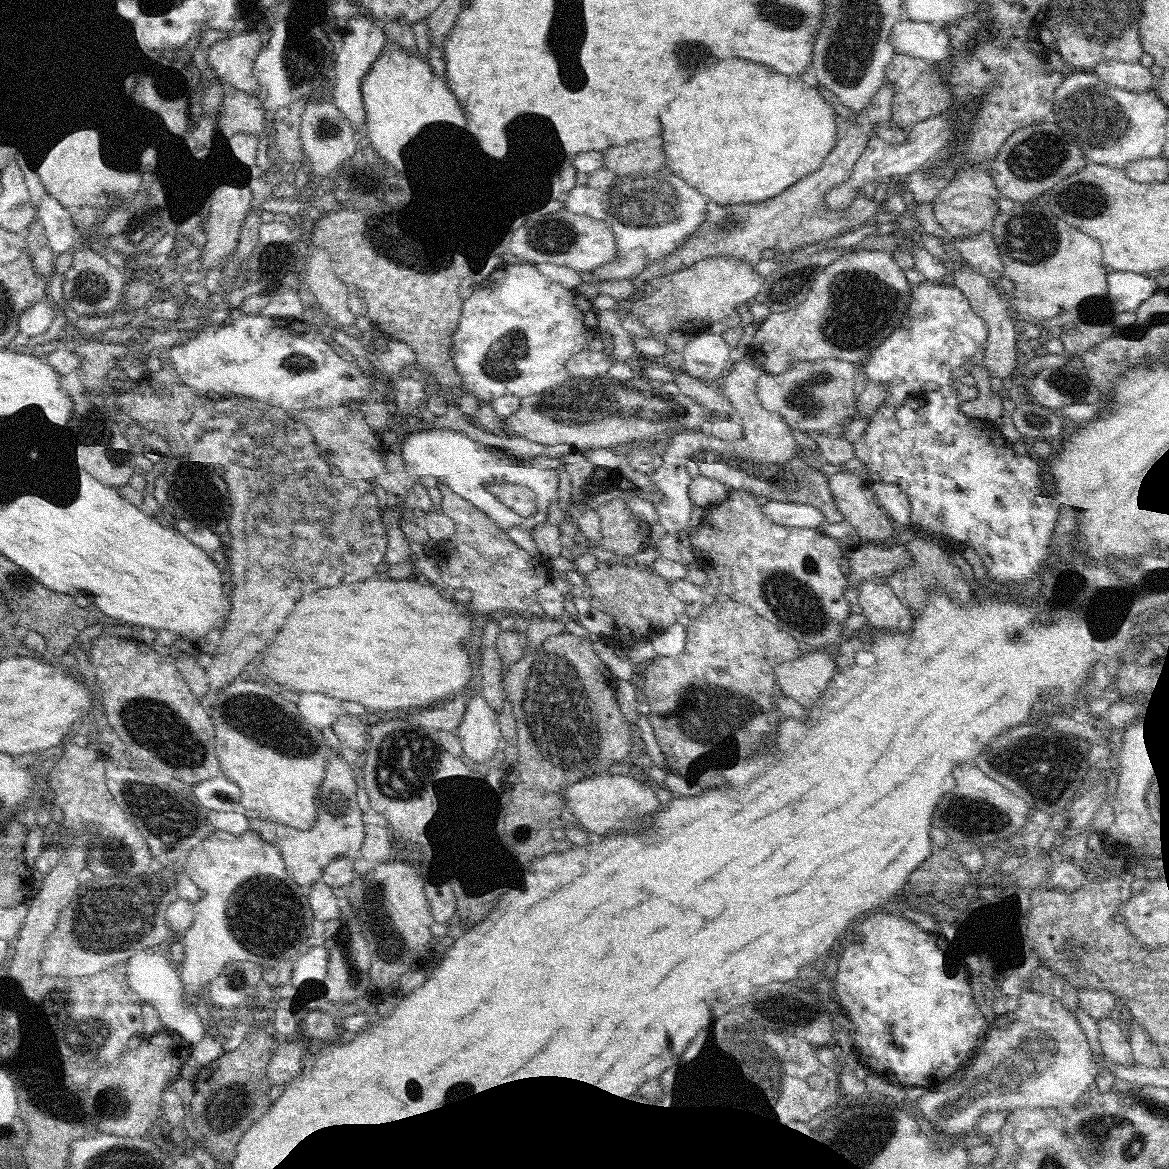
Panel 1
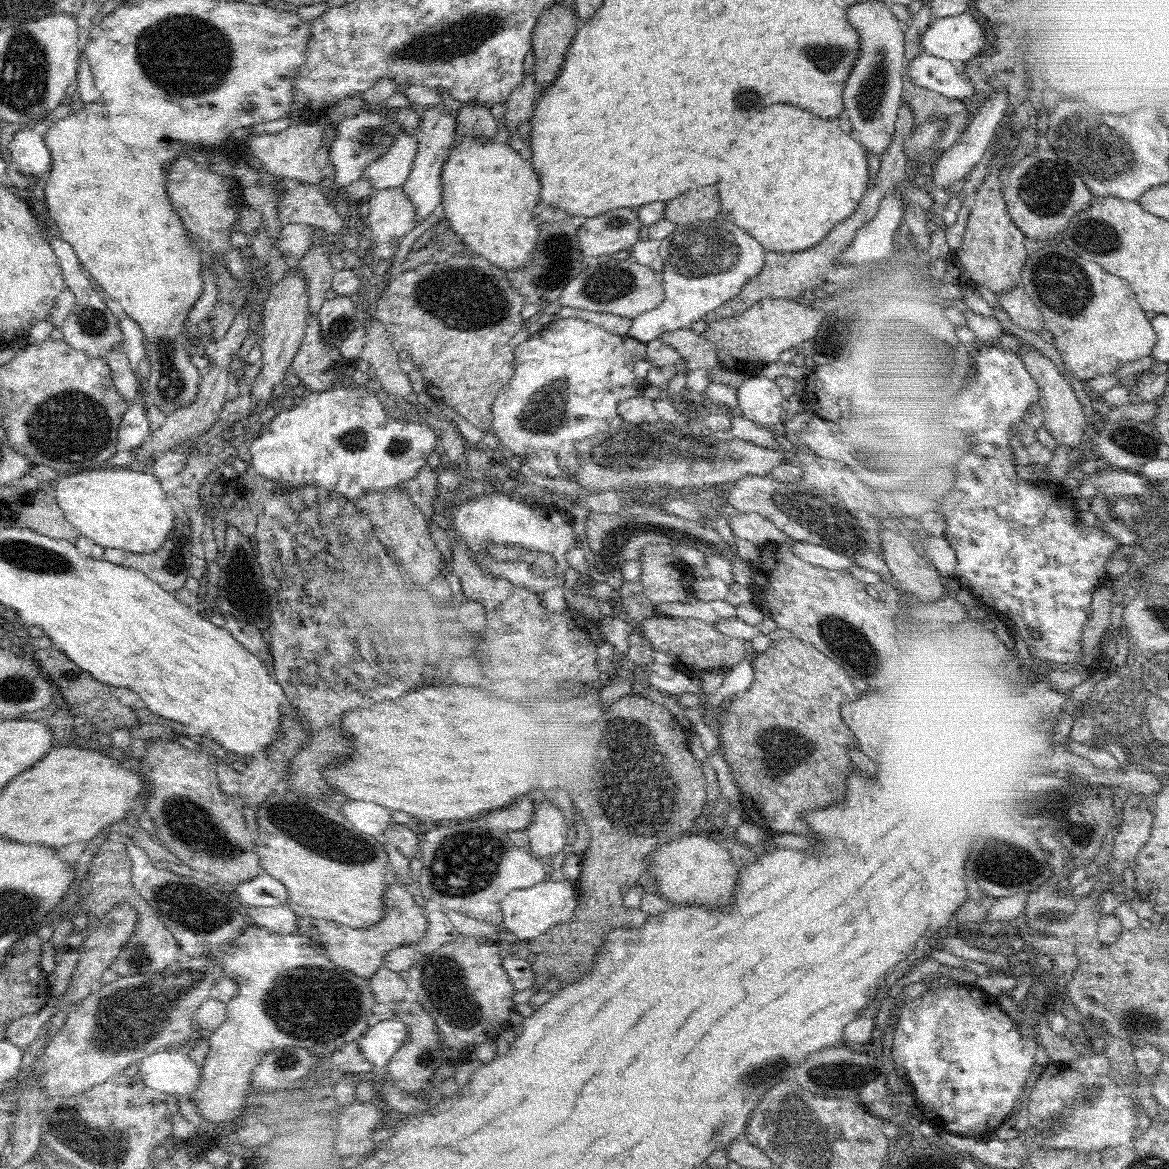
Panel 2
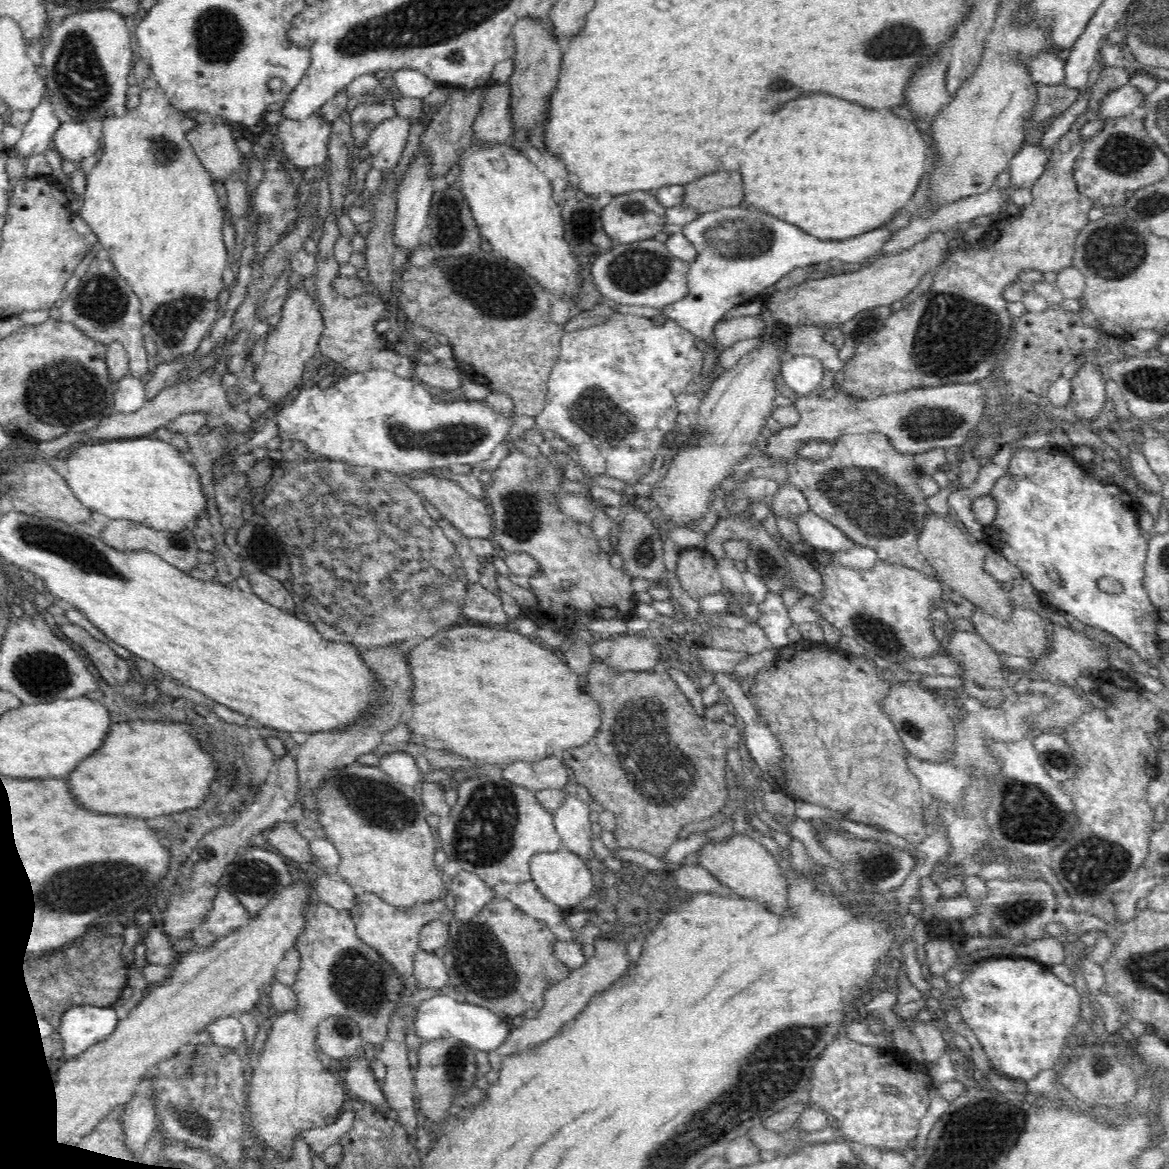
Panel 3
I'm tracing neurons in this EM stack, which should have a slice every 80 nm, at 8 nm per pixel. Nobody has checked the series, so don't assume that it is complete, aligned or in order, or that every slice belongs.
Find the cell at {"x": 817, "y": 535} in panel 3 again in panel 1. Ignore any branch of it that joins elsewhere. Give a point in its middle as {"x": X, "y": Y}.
{"x": 787, "y": 514}

